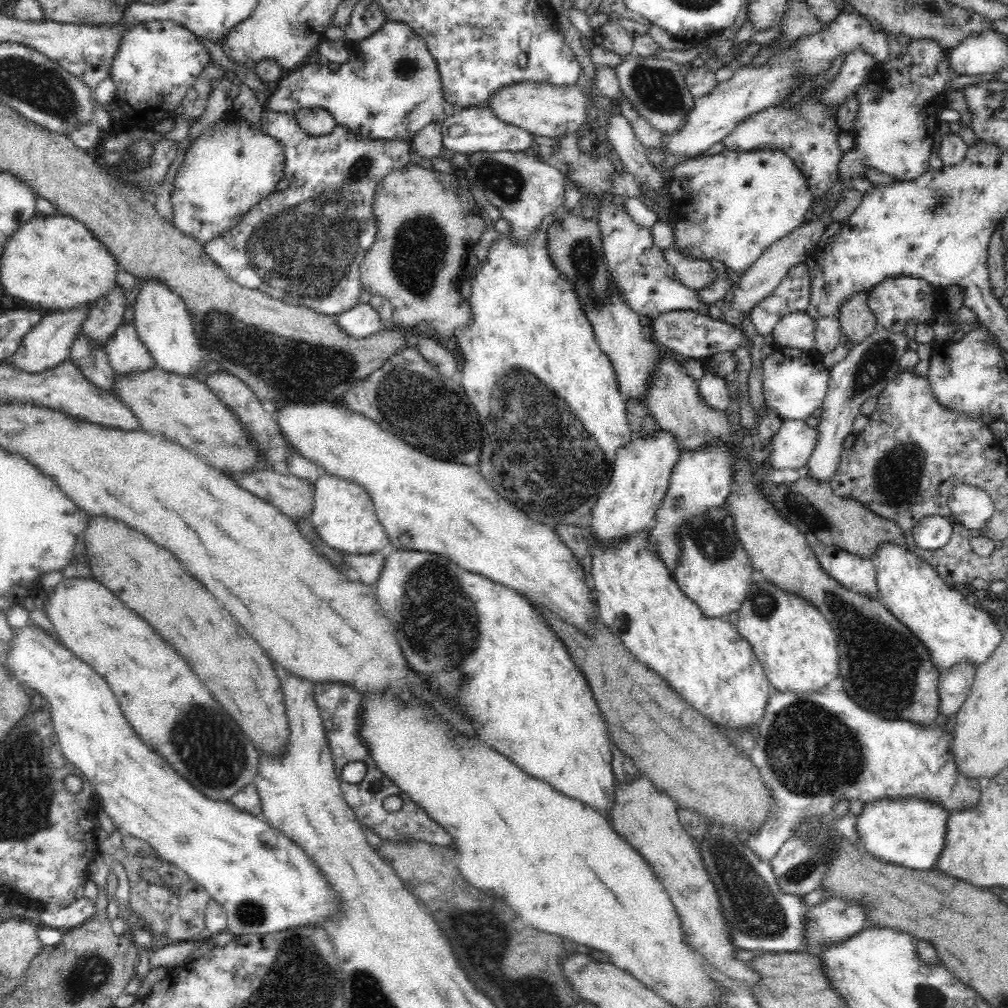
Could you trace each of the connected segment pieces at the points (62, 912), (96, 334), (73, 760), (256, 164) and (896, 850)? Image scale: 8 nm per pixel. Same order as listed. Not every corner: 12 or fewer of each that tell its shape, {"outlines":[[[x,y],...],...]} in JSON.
{"outlines":[[[78,895],[67,907],[38,912],[37,925],[67,932],[94,916]],[[114,284],[90,308],[81,330],[105,345],[122,324],[128,294]],[[49,632],[4,669],[48,705],[116,828],[227,912],[227,931],[320,925],[334,889],[263,817],[150,750]],[[235,115],[177,170],[173,225],[201,245],[283,178],[280,142]],[[922,799],[863,806],[854,829],[875,857],[933,869],[949,813]]]}

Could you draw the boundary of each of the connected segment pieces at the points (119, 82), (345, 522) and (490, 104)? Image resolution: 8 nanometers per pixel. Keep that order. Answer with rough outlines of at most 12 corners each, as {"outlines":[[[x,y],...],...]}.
{"outlines":[[[177,23],[128,26],[111,64],[116,126],[152,130],[206,68]],[[321,472],[309,517],[330,548],[354,556],[390,540],[366,490]],[[523,81],[484,101],[494,117],[558,139],[585,127],[578,86]]]}

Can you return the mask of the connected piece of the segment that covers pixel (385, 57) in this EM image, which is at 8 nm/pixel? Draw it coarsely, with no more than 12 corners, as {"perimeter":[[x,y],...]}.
{"perimeter":[[387,21],[281,78],[262,114],[320,107],[374,140],[411,141],[464,106],[405,23]]}

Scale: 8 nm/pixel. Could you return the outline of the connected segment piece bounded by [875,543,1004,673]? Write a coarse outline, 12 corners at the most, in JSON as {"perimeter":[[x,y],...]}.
{"perimeter":[[880,545],[886,607],[939,673],[1004,636],[910,550]]}

